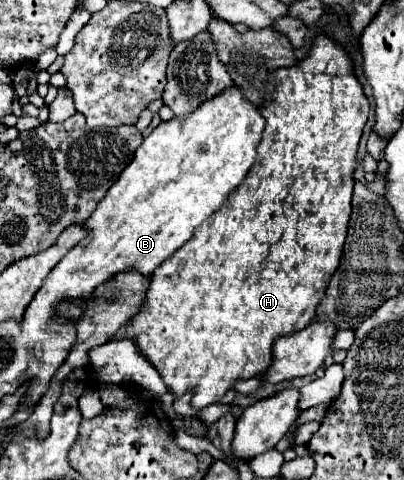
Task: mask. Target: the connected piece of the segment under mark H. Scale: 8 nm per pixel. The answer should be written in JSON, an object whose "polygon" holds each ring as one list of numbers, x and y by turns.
{"polygon":[[326,35,316,37,314,47,310,55,300,61,296,67,290,69,280,69,272,73,272,79,268,79,268,97,262,107,262,115,266,117,266,127,262,133,262,141,258,145,258,155,254,165,250,167,250,173,246,175,244,183,238,187,236,193,228,197,228,201,216,211,206,225,202,223,190,241,186,241,170,259,166,259,154,273,150,281,150,289,146,293,146,307,132,319,132,327,136,333,136,345,138,349,148,357,148,361,156,367,160,373,162,381,166,383,168,391,174,393,174,397,182,397,188,391,192,391,190,407,194,409,204,409,212,403,218,403,228,389,232,389,238,381,258,377,262,375,270,363,272,363,272,345,276,337,292,335,296,331,302,331,308,327,314,317,316,317,316,307,320,299,326,293,326,287,330,283,330,277,334,275,340,257,342,257,342,245,346,239,346,229,348,229,348,219,352,211,352,187,354,187,354,169,356,169,356,149,358,141,362,135,362,129,368,119,368,109,370,103,362,91,362,85,354,77,352,71,352,61,348,59,346,51,328,39]]}

